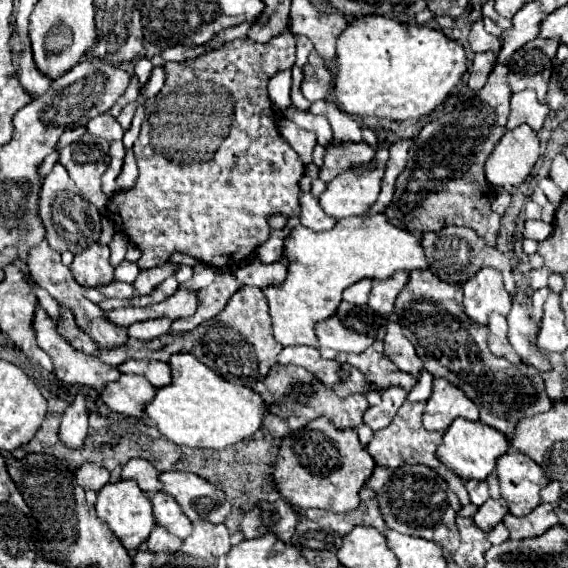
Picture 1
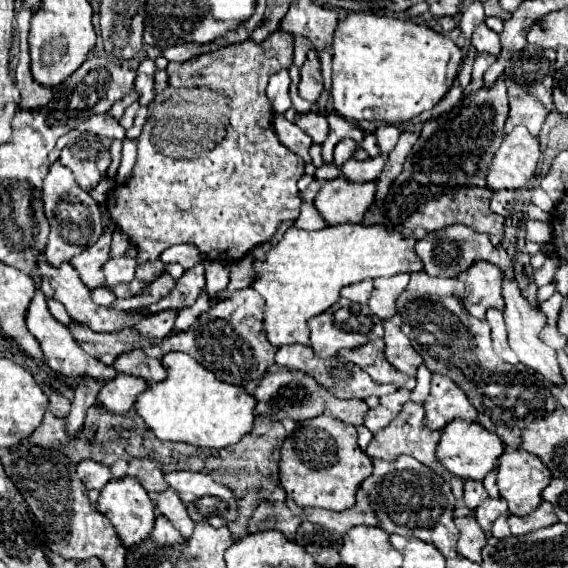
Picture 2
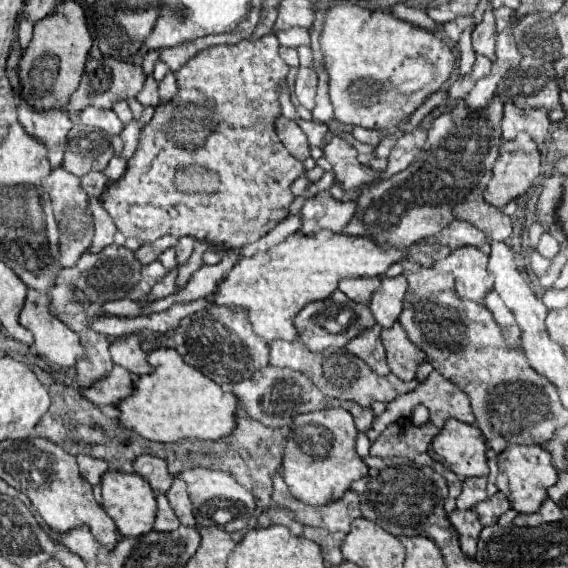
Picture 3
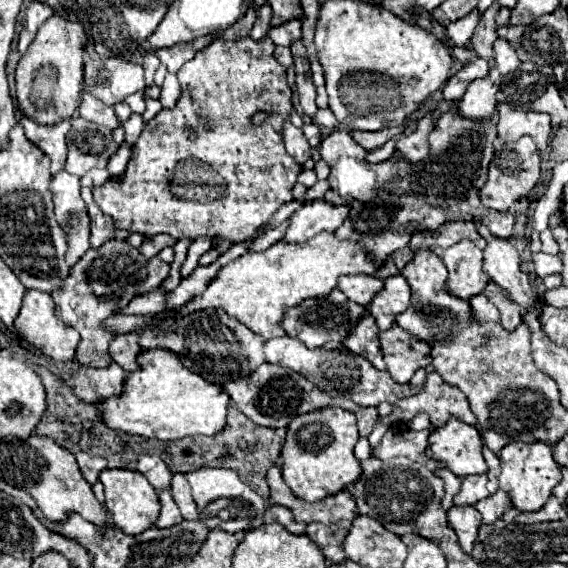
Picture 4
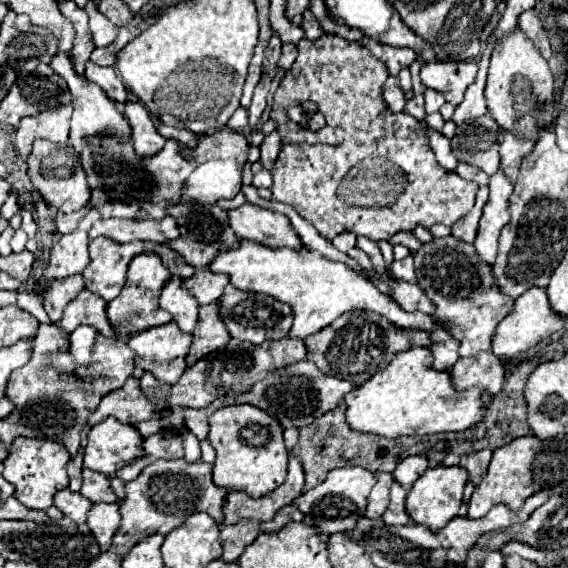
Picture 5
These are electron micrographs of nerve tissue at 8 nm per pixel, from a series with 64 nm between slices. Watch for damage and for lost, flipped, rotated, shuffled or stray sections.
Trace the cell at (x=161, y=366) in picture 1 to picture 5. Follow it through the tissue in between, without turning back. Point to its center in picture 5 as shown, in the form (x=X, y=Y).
(x=444, y=347)

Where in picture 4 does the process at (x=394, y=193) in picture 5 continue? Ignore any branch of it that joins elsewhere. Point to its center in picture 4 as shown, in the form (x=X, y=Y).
(x=240, y=174)

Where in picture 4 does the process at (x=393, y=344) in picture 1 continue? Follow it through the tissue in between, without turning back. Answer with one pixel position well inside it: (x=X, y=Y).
(x=403, y=355)

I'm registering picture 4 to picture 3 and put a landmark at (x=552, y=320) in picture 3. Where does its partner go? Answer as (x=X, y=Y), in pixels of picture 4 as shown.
(x=552, y=320)

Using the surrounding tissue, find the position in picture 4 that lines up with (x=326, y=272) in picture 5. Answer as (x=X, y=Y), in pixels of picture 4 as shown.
(x=241, y=272)

